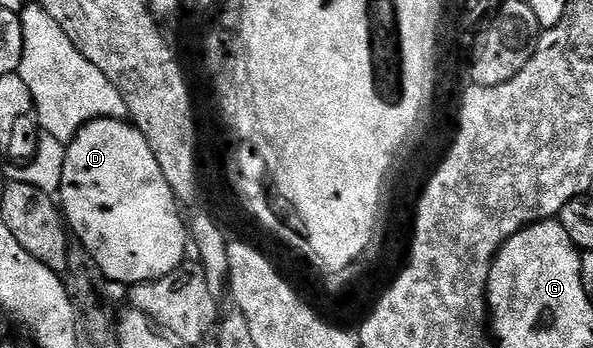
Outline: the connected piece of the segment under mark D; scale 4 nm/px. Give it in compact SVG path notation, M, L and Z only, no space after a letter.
M126 119L122 120L94 120L79 130L71 141L66 145L67 153L65 154L65 170L61 170L61 186L57 193L61 201L61 211L66 219L67 227L73 233L74 239L83 244L93 254L97 266L101 266L104 277L108 281L116 280L119 284L134 286L144 284L150 280L159 280L163 276L173 274L188 259L187 248L189 252L189 228L185 223L185 216L179 213L181 208L180 201L176 200L169 182L165 182L165 174L161 174L161 166L157 166L157 158L153 150L149 150L149 142L135 128L134 124Z

